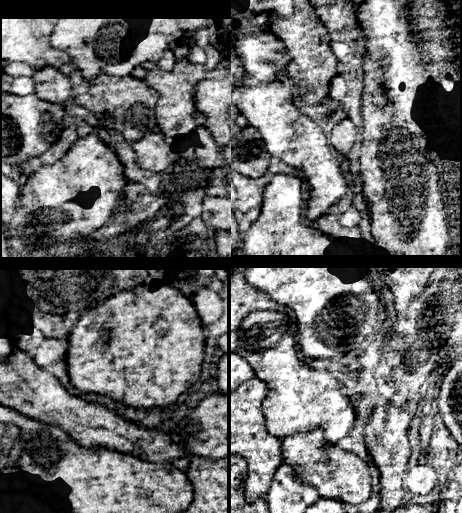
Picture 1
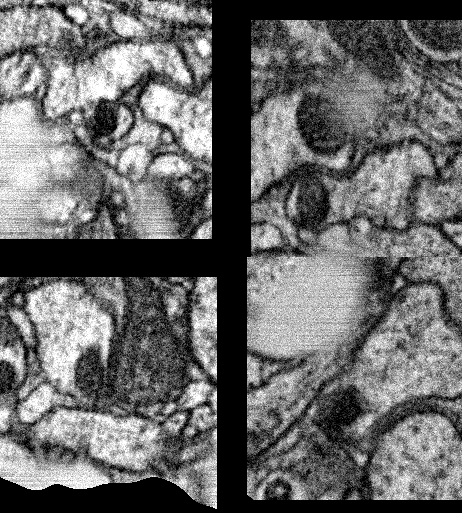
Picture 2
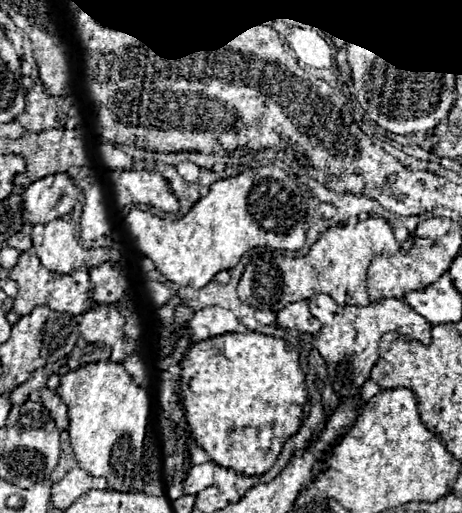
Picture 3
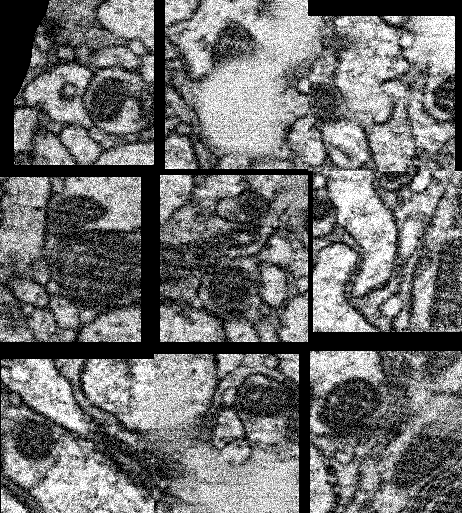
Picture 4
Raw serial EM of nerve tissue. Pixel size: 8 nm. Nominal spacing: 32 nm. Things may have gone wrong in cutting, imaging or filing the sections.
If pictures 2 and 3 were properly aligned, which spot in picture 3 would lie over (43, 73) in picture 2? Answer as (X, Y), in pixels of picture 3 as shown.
(78, 193)

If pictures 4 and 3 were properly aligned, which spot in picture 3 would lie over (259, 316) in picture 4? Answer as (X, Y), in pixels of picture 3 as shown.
(180, 308)

